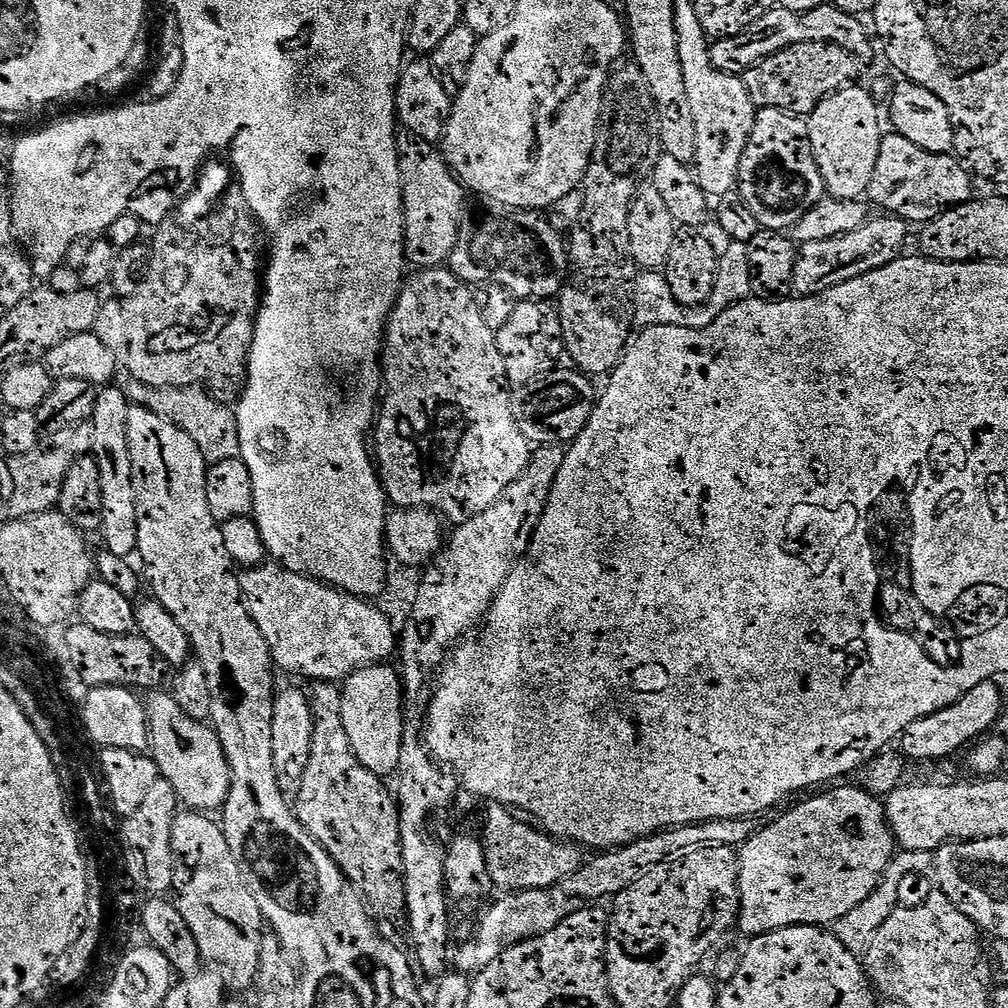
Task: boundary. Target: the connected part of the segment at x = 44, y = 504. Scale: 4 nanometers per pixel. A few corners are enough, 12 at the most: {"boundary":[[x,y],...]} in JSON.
{"boundary":[[87,423],[56,428],[9,456],[8,516],[60,503],[62,482],[92,450]]}

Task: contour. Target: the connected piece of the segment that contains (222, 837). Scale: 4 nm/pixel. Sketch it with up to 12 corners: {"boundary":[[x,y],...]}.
{"boundary":[[172,827],[174,903],[233,993],[253,987],[266,920],[225,829]]}

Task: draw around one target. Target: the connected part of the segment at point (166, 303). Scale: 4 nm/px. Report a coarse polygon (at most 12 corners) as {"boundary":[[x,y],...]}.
{"boundary":[[217,242],[101,303],[96,337],[156,388],[240,399],[262,260]]}

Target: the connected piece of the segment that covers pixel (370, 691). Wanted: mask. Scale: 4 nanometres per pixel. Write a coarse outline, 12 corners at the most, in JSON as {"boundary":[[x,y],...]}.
{"boundary":[[395,667],[352,673],[342,723],[366,770],[391,777],[406,715]]}

